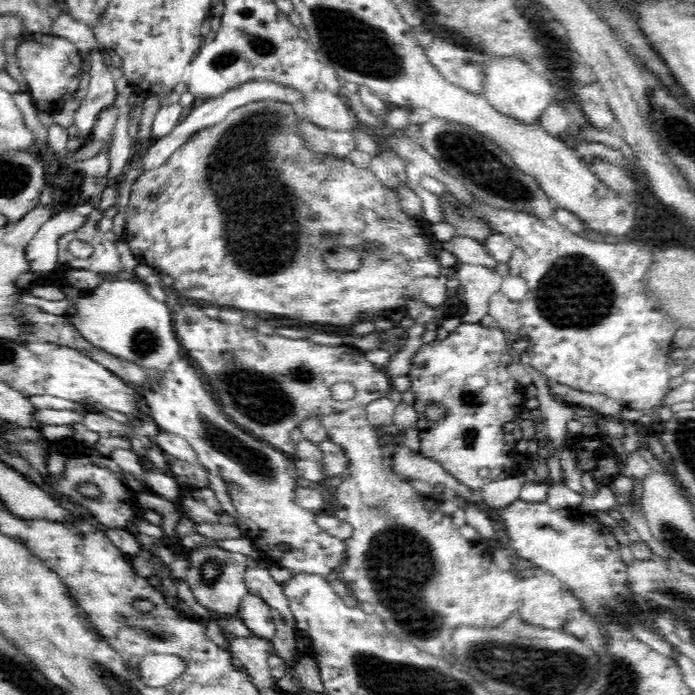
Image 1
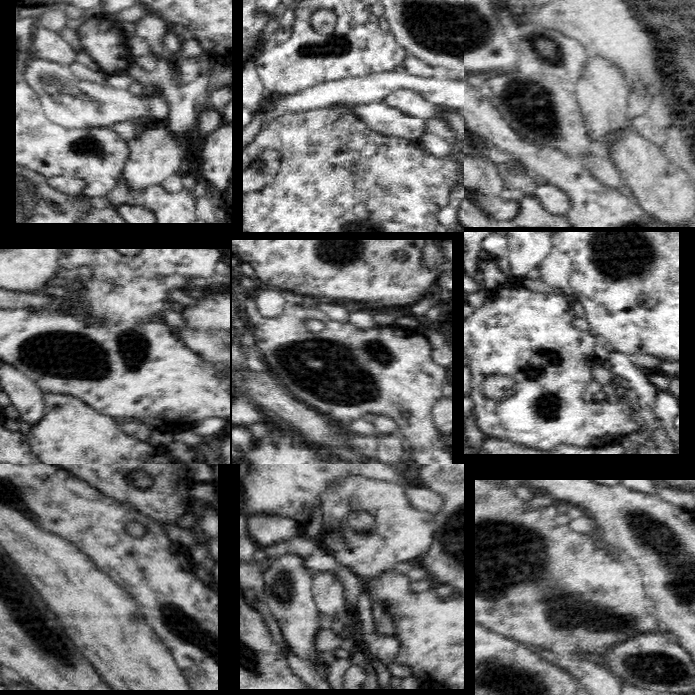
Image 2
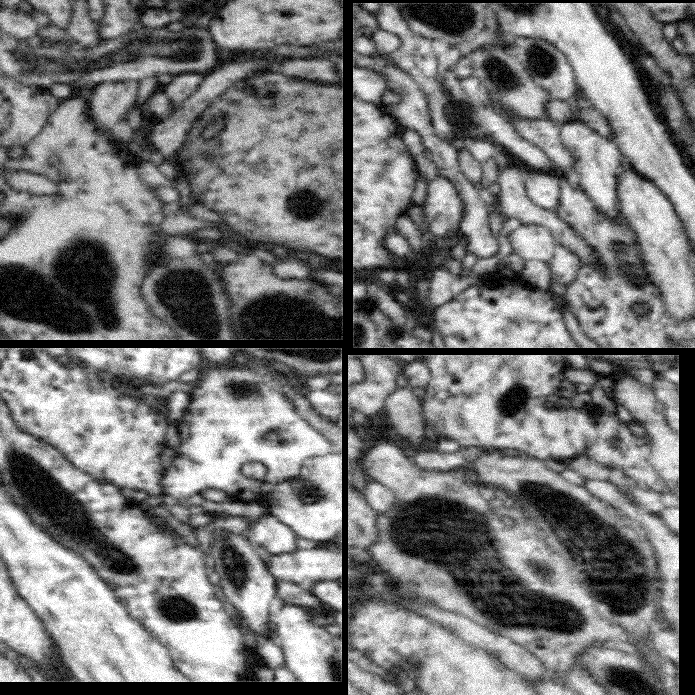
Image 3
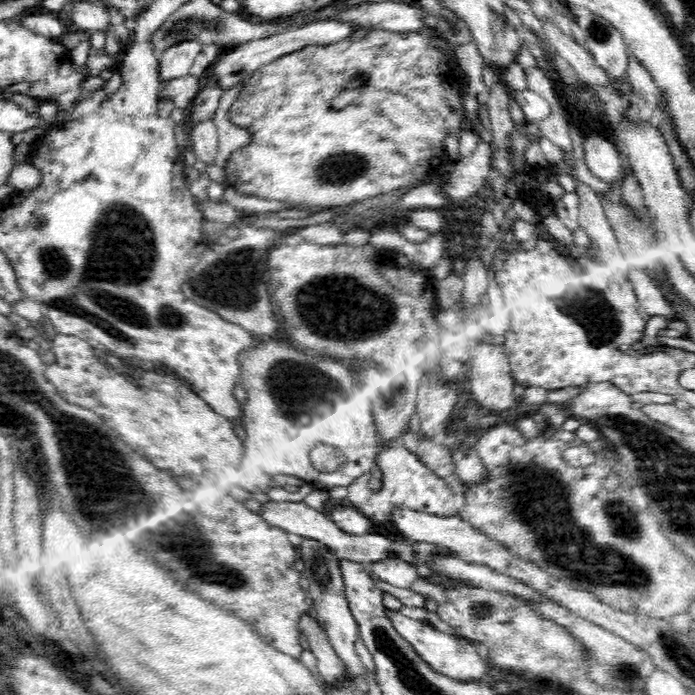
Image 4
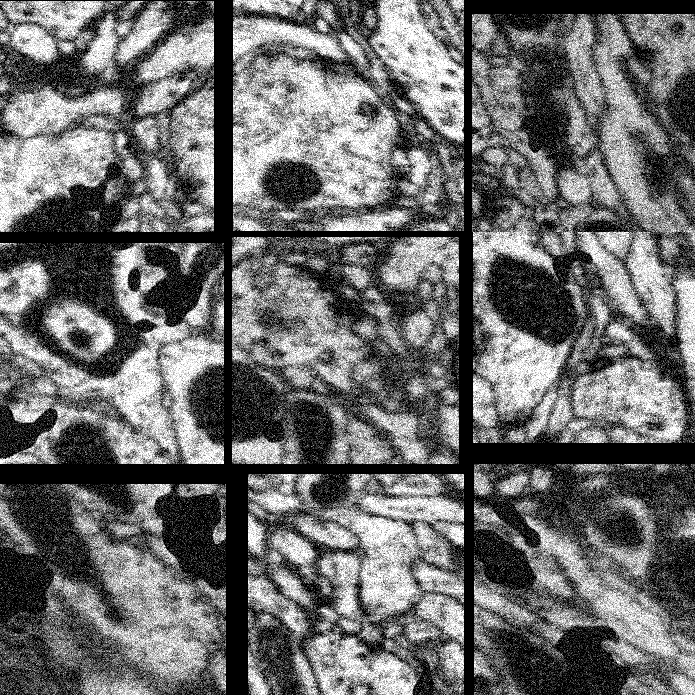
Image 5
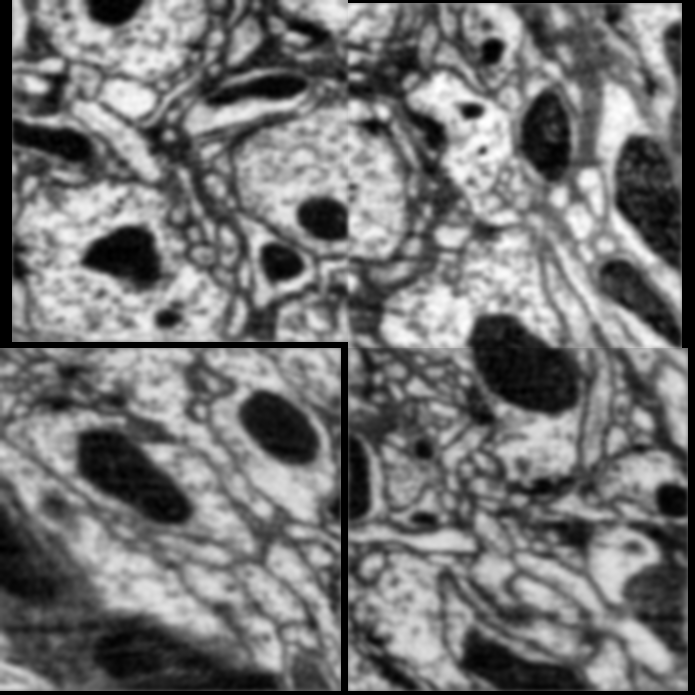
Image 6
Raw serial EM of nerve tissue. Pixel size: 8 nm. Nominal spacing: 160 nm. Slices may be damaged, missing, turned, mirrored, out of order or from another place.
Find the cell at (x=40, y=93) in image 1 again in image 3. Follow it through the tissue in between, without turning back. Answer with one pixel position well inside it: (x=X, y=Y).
(x=58, y=3)

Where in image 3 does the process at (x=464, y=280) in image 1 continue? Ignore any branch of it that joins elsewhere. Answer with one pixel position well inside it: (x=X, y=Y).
(x=532, y=241)

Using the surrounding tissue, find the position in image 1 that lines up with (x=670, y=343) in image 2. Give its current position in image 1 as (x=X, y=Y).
(x=598, y=372)

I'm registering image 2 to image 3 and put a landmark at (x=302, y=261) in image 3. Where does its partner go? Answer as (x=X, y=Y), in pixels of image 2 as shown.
(x=330, y=300)

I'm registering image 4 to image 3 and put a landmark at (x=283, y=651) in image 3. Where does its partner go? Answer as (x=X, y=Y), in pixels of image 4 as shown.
(x=350, y=633)

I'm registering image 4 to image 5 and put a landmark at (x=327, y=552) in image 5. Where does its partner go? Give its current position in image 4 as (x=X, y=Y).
(x=380, y=514)

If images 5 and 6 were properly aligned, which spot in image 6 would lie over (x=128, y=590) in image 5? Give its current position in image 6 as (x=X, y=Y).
(x=177, y=611)

